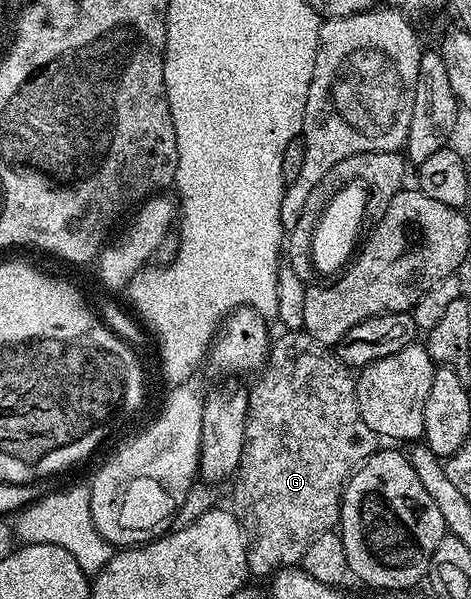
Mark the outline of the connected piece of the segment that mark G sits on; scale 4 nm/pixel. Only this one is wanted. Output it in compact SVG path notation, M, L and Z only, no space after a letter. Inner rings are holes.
M302 330L287 332L284 336L275 336L269 349L269 355L265 367L258 373L259 381L255 385L250 385L247 394L247 417L245 418L245 442L243 443L243 453L239 470L233 477L235 484L235 505L233 511L235 517L239 519L239 524L243 528L243 539L247 542L247 571L252 577L270 577L281 568L290 568L298 565L302 561L305 550L317 534L332 531L339 523L339 507L343 504L343 488L347 485L347 479L351 473L359 467L363 461L369 459L371 455L380 447L380 437L376 436L369 426L365 426L365 418L361 418L361 410L355 401L355 381L352 369L345 367L341 361L335 357L334 351L328 345L317 342Z

